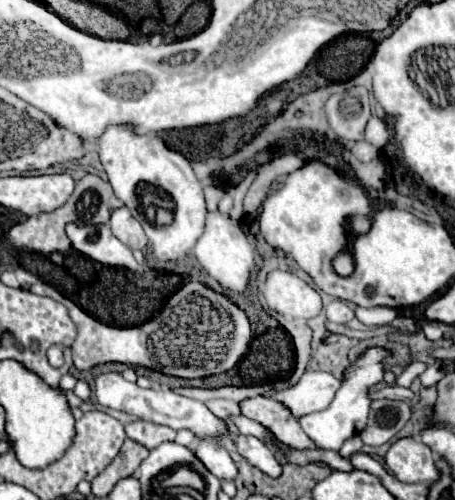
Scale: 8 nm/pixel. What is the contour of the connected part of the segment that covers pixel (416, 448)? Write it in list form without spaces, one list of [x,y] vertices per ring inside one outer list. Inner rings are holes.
[[[413,436],[393,442],[389,452],[385,454],[385,462],[393,470],[395,478],[401,482],[413,484],[437,480],[437,468],[431,448],[427,448]]]

